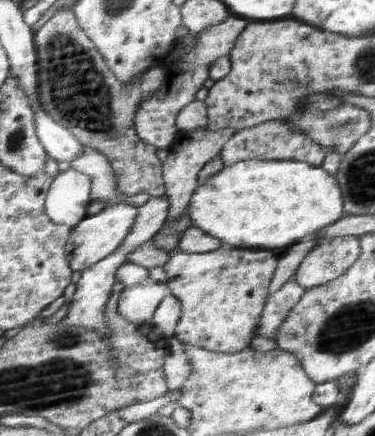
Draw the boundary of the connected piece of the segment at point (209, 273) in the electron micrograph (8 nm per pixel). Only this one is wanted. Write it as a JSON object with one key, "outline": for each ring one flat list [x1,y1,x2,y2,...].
{"outline":[[223,243,218,250,187,254,179,248,167,250,171,258,164,266,168,278,167,292,181,303,182,319,179,320,177,330,173,336,181,343,199,345,206,349,232,353,241,351,249,346,253,336,253,329,262,316,262,310,269,296,268,286,276,269,277,254,271,250,237,250,237,247]]}

